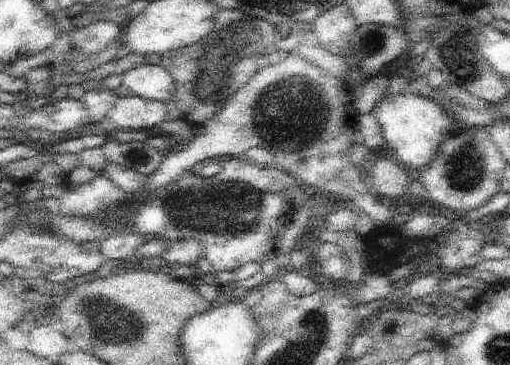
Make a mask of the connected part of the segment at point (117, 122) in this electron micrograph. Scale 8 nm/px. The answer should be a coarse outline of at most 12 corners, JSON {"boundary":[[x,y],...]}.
{"boundary":[[118,97],[102,121],[107,132],[154,131],[170,105]]}

